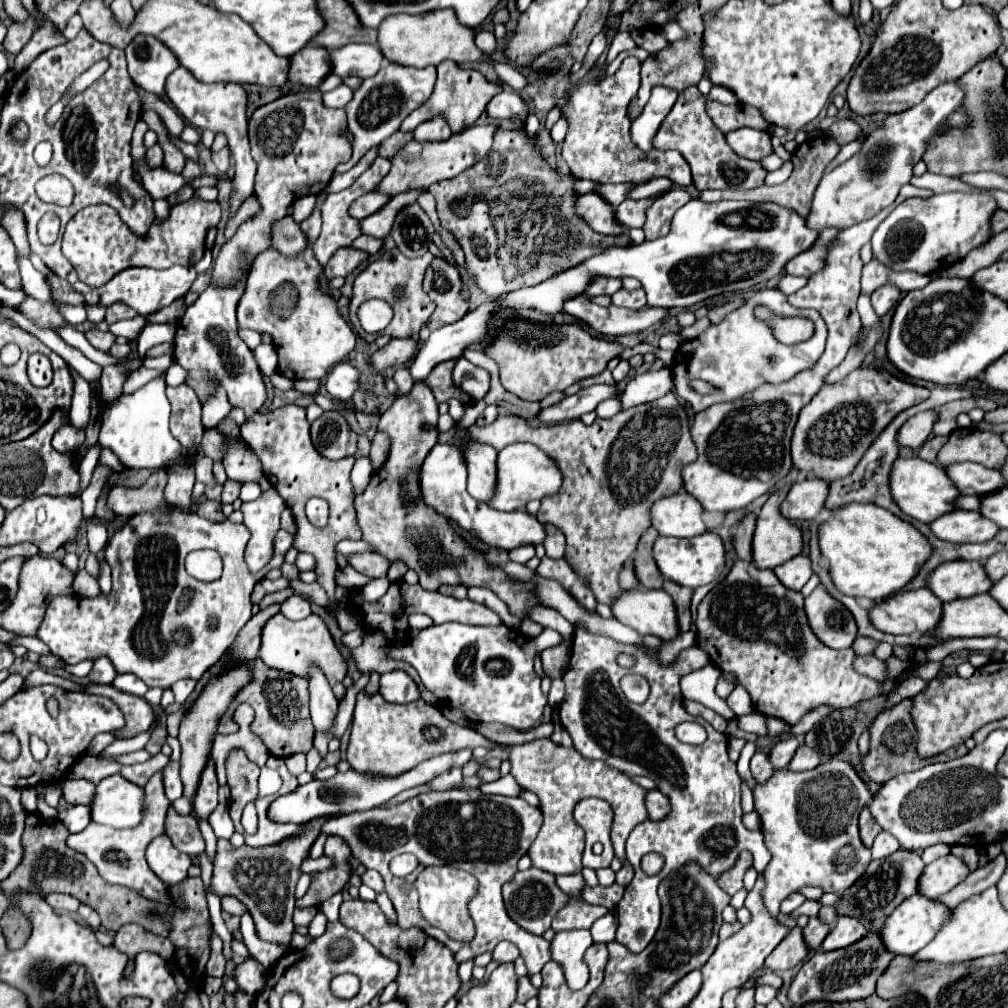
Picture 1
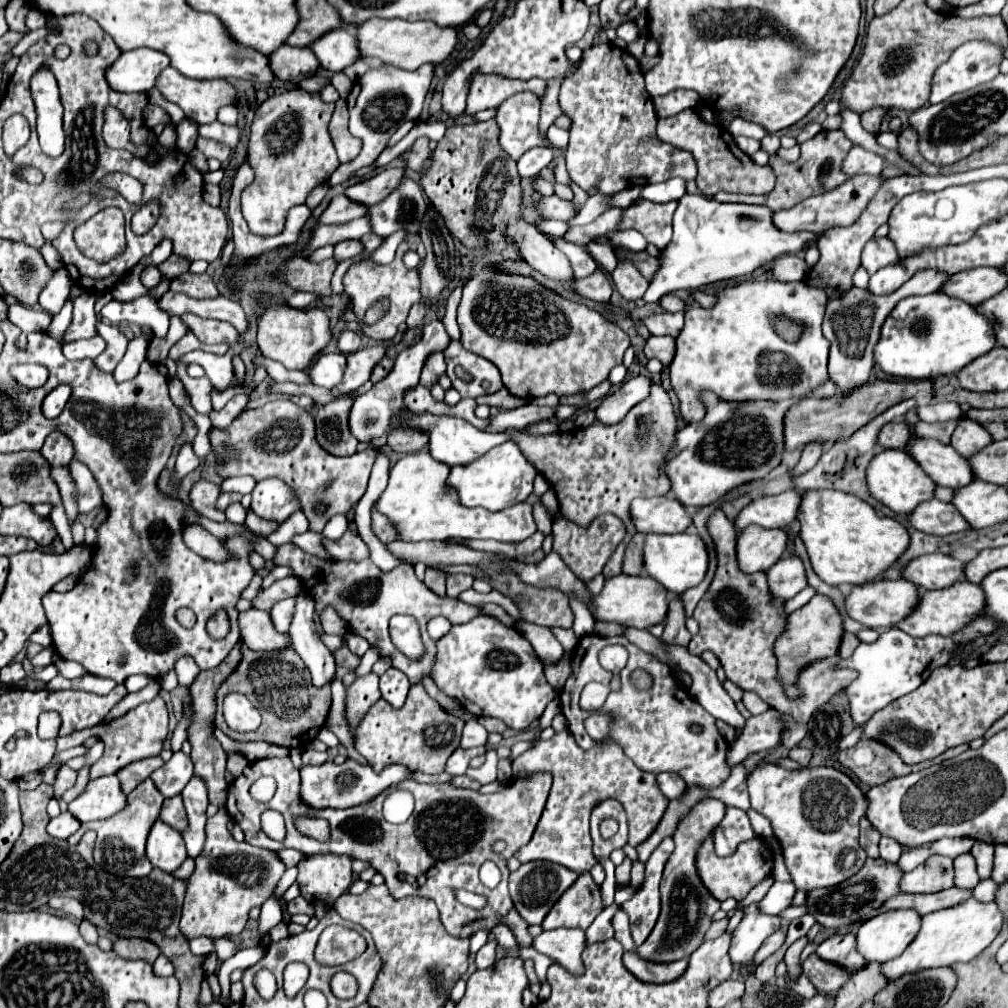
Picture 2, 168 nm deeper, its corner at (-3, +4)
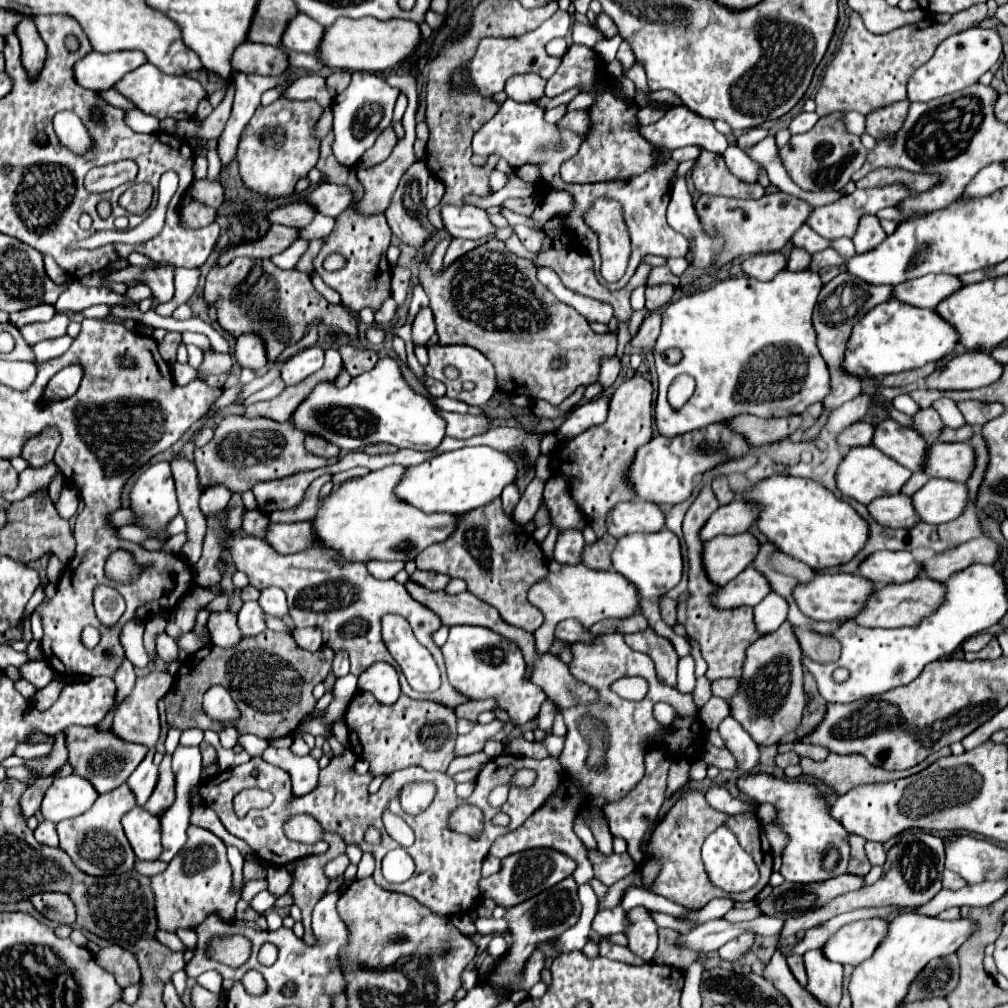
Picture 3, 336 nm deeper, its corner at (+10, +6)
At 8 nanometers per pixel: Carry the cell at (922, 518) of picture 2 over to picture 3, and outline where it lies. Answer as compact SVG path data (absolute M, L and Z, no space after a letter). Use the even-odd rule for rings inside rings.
M903 493L877 497L867 505L867 511L883 527L909 527L921 521L917 513L913 513L909 497Z

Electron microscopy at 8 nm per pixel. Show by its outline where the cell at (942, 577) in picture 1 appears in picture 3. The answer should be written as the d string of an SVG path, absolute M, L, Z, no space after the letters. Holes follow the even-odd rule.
M871 553L861 565L859 575L875 585L909 581L921 573L919 563L911 553Z

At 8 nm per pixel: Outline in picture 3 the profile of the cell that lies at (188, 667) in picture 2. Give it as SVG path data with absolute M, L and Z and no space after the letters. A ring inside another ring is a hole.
M159 633L157 635L157 641L155 641L155 647L157 647L157 653L167 661L167 663L173 663L177 661L177 643L173 637L169 637L167 633Z

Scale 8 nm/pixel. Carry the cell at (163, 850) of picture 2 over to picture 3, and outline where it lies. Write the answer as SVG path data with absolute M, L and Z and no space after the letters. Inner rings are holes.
M135 807L121 819L123 831L137 855L137 859L157 861L161 853L161 825L159 817L151 815L143 807Z

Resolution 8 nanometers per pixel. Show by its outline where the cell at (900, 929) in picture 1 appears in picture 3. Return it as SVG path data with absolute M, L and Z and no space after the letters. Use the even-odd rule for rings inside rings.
M865 919L843 925L823 945L823 953L829 961L857 967L871 957L877 945L885 939L887 923L883 919Z

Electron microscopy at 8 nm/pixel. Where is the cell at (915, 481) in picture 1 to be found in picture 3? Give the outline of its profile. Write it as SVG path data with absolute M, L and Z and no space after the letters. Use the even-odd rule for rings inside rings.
M867 445L867 447L853 447L853 449L849 449L849 453L843 457L841 465L837 467L835 483L837 483L837 489L845 497L855 499L855 501L859 501L863 505L869 505L869 501L873 501L877 497L899 493L901 485L905 485L905 481L909 477L911 477L909 469L905 469L897 461L885 457L885 453L881 453L873 445Z

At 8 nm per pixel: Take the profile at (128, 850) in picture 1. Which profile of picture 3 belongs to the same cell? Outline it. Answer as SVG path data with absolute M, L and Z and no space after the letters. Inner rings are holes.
M121 785L105 795L99 795L99 799L93 803L89 811L73 819L59 821L55 825L57 835L59 835L59 847L67 851L75 867L87 875L107 877L107 875L119 875L119 873L129 871L135 863L135 855L121 829L121 817L133 807L135 807L133 793L131 789L127 789L127 785Z

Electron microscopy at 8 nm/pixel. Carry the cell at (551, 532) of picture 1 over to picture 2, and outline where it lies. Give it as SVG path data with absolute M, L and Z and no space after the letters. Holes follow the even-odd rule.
M546 491L542 497L540 497L540 501L542 501L542 505L546 507L546 511L548 511L548 515L552 517L552 519L556 519L556 515L558 515L558 501L554 499L554 491Z

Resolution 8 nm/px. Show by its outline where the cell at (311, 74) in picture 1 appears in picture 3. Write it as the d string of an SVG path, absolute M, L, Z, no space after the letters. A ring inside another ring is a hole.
M241 43L231 55L231 67L239 73L259 75L281 75L287 71L287 55L279 47L263 43Z

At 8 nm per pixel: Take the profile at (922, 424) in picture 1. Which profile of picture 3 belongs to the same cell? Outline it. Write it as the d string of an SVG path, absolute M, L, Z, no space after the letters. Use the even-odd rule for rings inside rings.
M859 421L849 425L837 435L837 443L841 447L857 447L857 445L871 445L873 439L873 425Z

